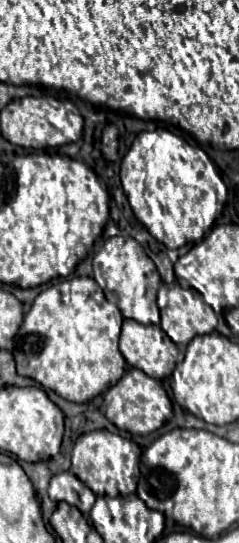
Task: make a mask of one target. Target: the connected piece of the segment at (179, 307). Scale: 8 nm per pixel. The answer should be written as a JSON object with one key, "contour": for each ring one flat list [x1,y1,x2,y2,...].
{"contour":[[178,282,163,283,158,290,160,327,176,345,188,345,192,337,212,333,218,317,194,289,182,289]]}

